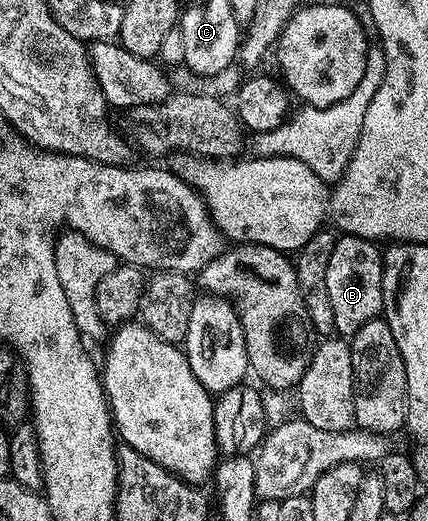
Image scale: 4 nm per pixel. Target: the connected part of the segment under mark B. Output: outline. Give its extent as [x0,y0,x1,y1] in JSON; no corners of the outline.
[326,235,383,339]

